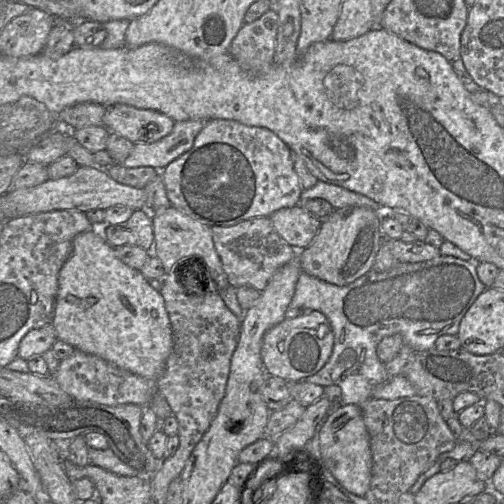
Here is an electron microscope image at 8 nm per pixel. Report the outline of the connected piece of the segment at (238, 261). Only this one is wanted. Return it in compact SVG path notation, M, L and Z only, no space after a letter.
M255 217L232 226L210 229L229 285L234 288L250 286L262 292L275 272L298 255L298 251L277 233L270 217Z

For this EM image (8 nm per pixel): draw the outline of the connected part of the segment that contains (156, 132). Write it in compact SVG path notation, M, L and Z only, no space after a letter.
M126 104L106 107L103 126L136 144L149 144L167 136L175 121L150 109L139 109Z

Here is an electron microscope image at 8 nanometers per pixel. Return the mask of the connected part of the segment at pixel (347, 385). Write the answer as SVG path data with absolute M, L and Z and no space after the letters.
M444 255L418 263L399 263L383 272L371 269L345 286L337 286L301 272L288 309L306 308L320 311L327 317L334 334L332 354L326 364L317 373L301 381L323 387L337 385L342 391L343 405L363 404L372 397L376 386L392 377L376 353L377 345L384 337L398 334L403 339L403 345L411 347L414 351L429 350L435 347L435 342L440 336L458 334L462 318L485 289L478 277L476 262Z

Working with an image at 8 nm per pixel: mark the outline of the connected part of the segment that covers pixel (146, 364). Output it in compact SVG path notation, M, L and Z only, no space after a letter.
M98 228L73 239L71 254L58 274L51 326L57 340L147 378L159 378L173 348L172 328L160 290L155 290L139 270L119 260Z

